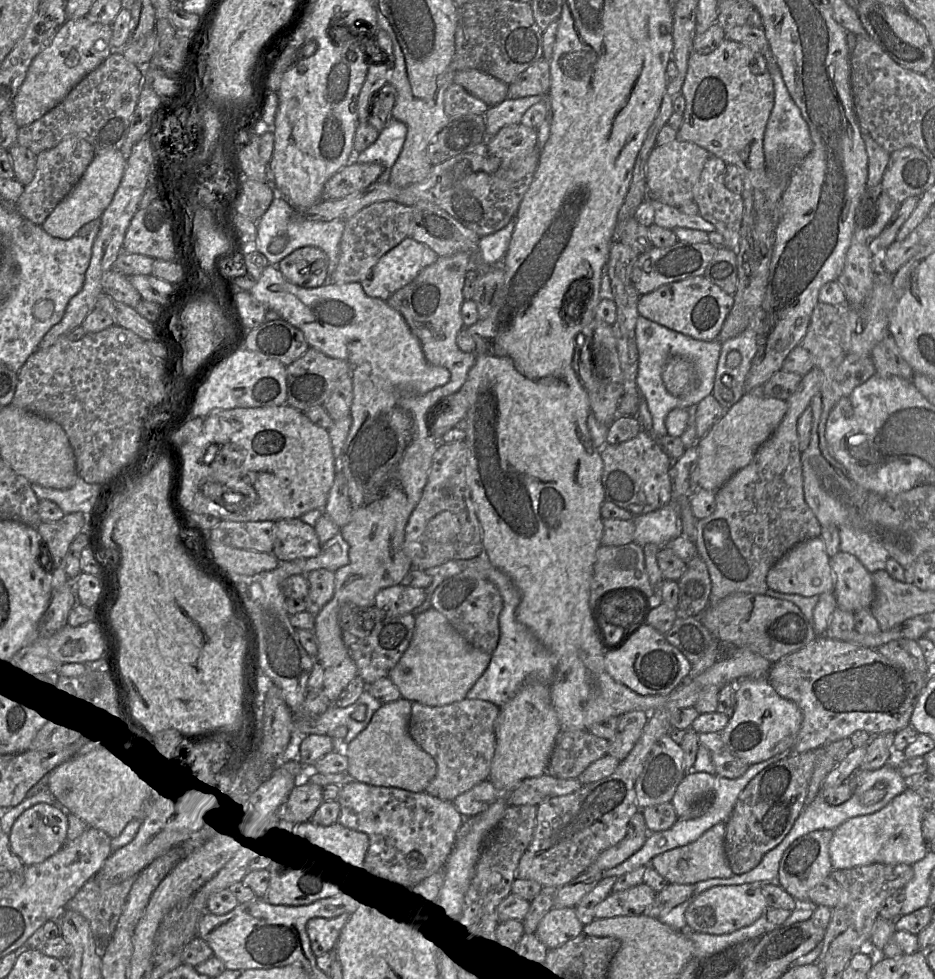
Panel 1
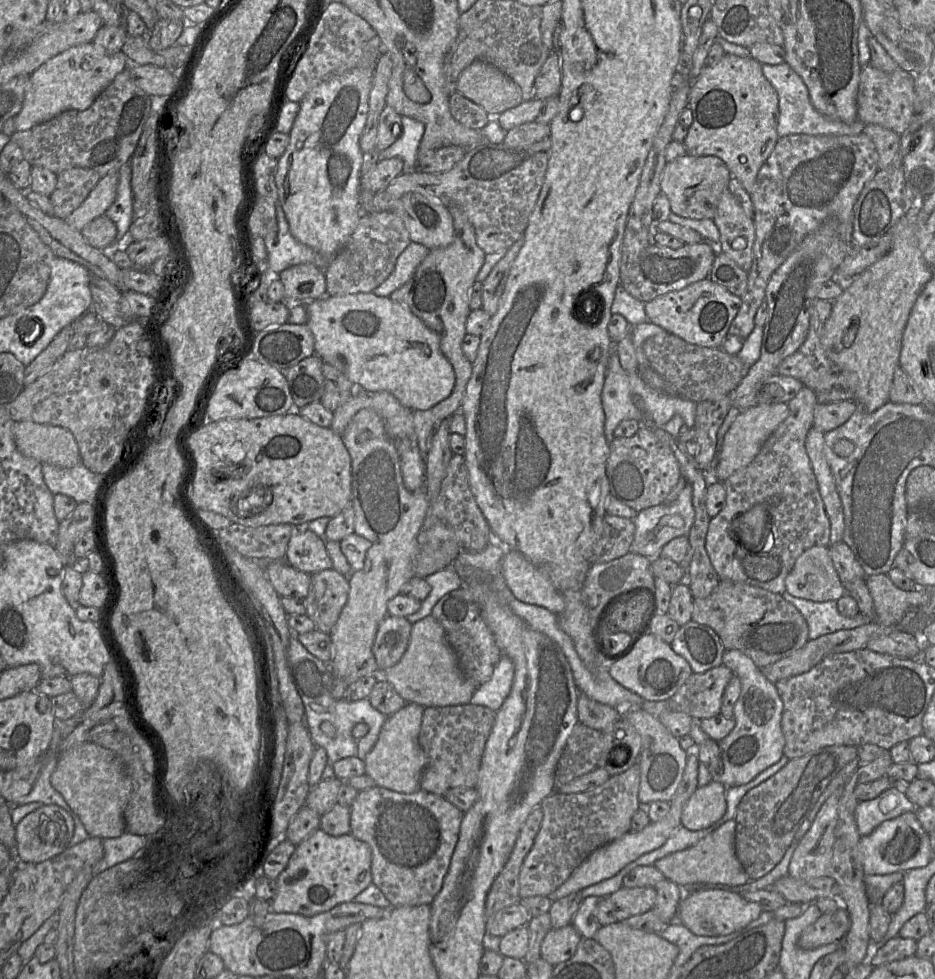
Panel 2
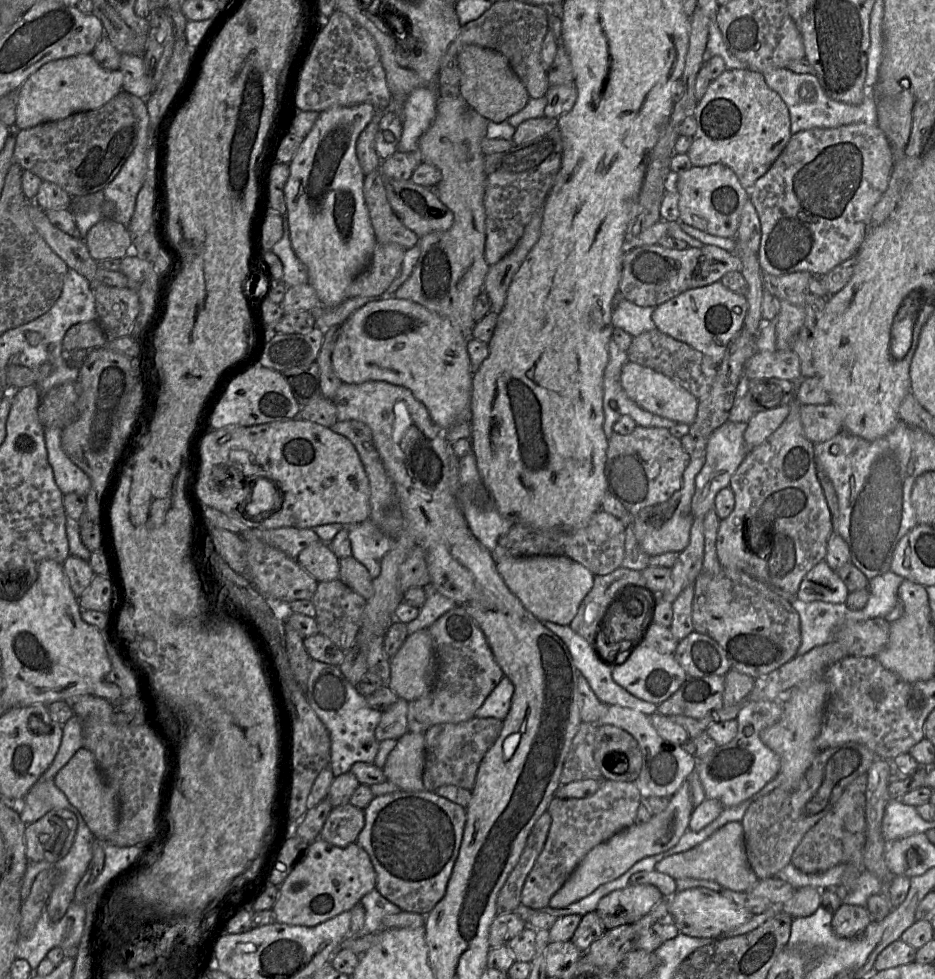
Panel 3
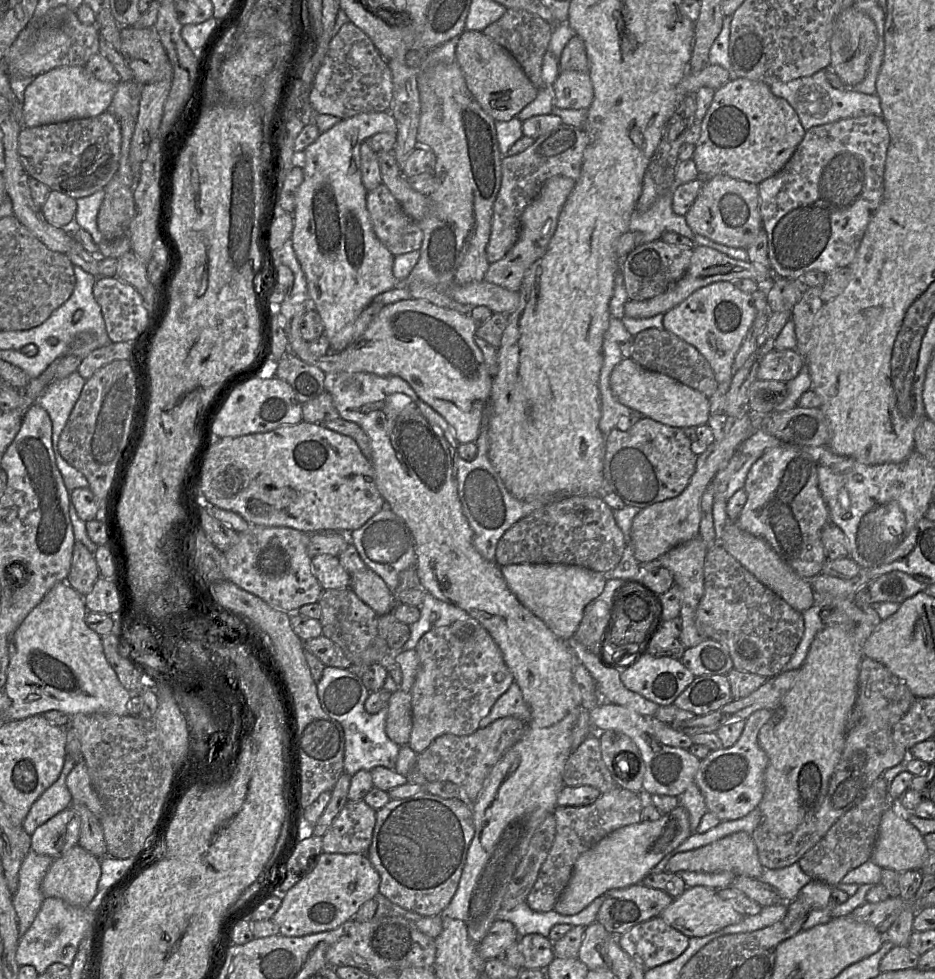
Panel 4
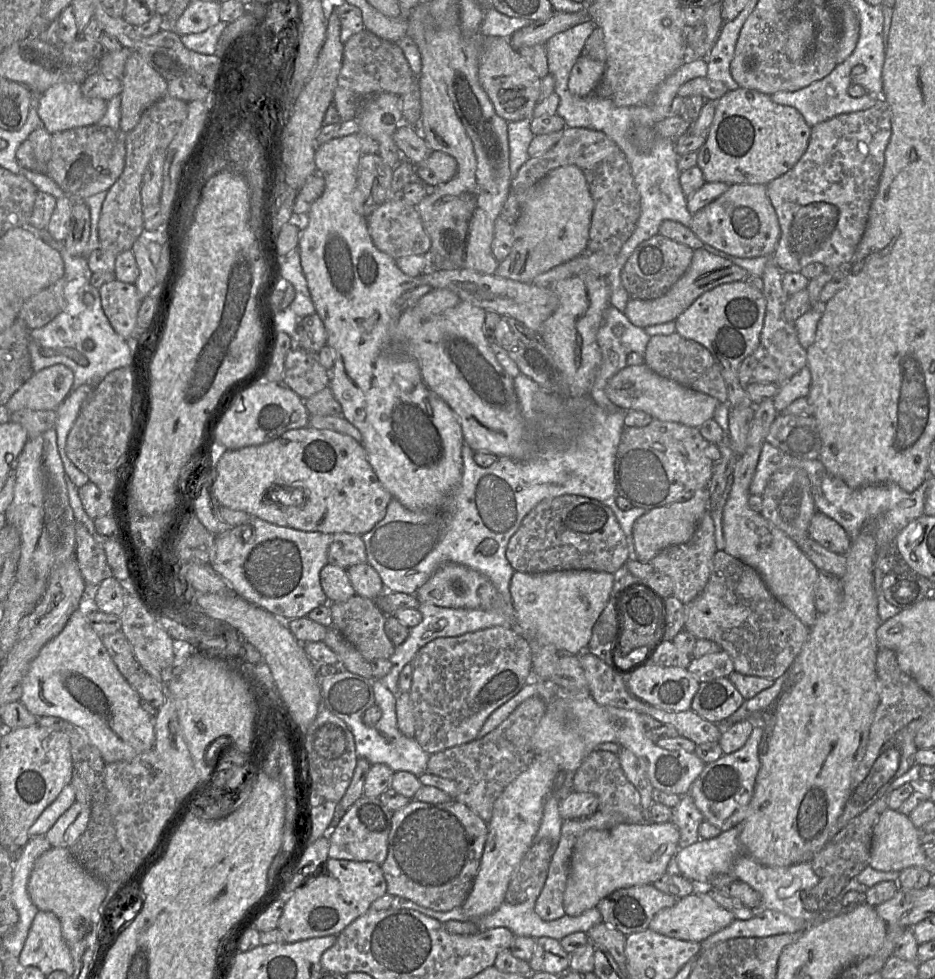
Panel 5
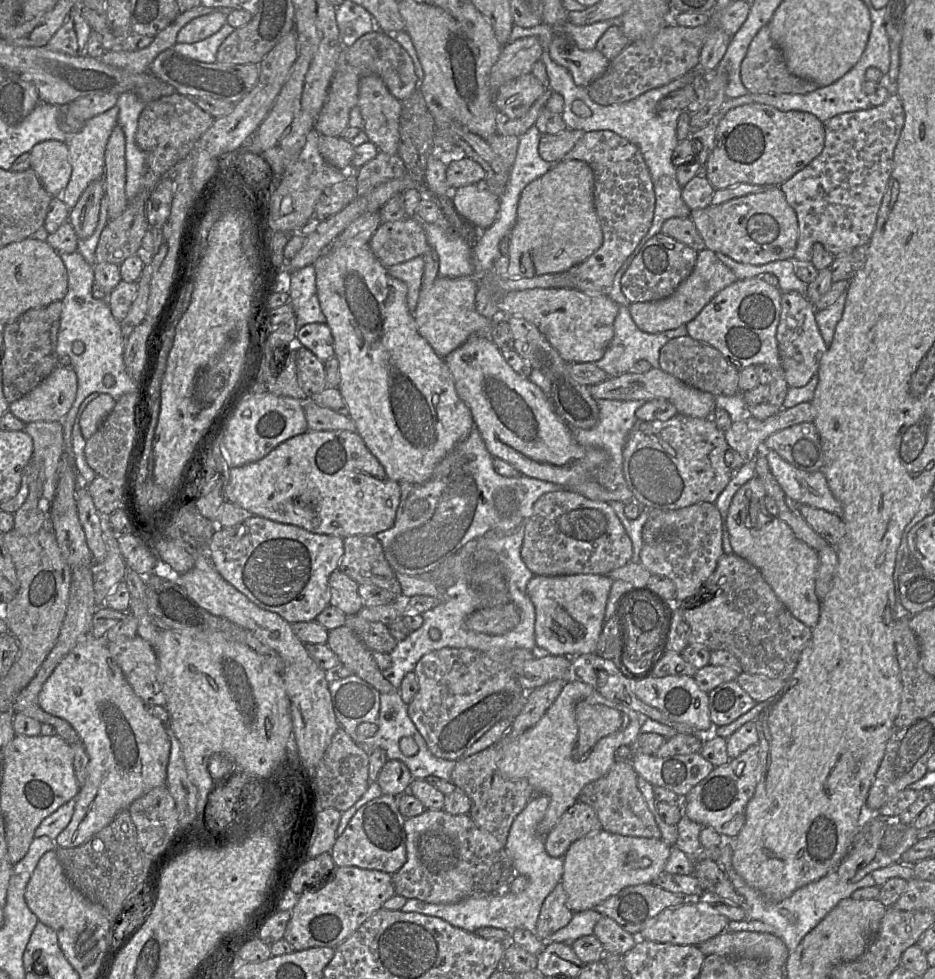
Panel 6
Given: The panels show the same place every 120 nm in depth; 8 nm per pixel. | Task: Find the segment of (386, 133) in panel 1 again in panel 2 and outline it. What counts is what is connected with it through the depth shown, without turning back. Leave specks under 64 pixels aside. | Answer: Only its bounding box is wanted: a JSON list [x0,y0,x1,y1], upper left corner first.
[379,116,425,171]

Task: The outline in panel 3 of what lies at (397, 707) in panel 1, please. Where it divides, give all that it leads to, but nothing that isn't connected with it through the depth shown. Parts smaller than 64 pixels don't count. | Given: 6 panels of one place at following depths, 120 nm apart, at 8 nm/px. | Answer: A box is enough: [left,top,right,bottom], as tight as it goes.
[382,732,425,791]

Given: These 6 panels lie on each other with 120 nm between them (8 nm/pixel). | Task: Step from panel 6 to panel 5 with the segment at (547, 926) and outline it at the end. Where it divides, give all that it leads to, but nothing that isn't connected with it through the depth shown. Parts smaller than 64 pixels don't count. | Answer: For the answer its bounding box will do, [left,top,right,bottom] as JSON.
[535,810,624,921]

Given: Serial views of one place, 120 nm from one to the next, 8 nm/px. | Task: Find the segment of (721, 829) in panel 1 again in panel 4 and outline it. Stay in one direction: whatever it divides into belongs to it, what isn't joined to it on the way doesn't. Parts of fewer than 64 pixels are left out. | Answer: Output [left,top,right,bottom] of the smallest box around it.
[665,831,764,879]

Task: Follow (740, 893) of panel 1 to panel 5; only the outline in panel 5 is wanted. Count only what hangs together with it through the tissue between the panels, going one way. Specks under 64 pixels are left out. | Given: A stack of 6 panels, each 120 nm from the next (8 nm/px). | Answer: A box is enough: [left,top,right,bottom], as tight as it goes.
[649,892,735,943]

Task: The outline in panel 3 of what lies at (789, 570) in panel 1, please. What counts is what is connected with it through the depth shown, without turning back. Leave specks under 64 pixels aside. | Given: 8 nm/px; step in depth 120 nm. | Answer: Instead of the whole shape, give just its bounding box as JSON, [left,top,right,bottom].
[796,560,848,603]

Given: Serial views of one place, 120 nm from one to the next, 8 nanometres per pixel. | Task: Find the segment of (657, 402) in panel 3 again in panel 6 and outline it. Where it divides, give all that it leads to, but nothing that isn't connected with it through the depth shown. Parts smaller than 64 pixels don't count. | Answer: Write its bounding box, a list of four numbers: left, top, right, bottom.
[589,367,716,418]

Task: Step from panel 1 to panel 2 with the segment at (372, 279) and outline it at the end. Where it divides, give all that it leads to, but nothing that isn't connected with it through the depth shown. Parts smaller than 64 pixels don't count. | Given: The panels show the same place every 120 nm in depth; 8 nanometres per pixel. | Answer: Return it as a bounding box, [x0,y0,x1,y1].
[372,241,429,297]

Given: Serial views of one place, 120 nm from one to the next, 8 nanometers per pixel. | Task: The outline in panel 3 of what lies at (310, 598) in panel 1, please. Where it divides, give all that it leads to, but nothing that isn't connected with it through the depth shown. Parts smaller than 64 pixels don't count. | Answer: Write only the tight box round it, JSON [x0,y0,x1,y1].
[312,579,366,651]

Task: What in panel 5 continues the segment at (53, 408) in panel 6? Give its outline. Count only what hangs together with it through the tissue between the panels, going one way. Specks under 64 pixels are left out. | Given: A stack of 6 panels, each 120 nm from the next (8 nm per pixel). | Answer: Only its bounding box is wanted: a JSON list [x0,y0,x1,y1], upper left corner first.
[9,364,74,413]

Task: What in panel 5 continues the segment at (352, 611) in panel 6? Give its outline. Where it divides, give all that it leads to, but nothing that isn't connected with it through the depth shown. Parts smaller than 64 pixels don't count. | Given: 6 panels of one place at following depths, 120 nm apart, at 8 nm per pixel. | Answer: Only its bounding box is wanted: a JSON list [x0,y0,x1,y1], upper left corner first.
[320,563,356,604]

